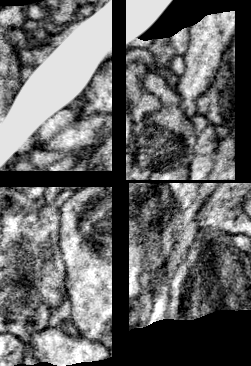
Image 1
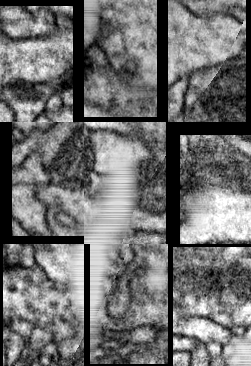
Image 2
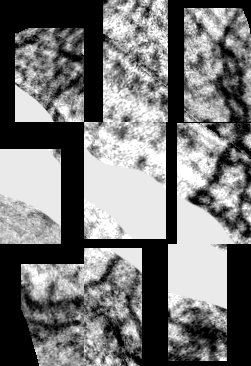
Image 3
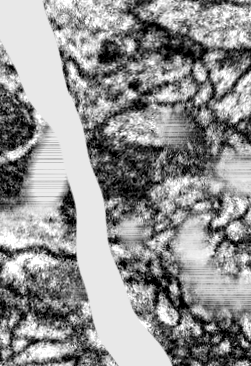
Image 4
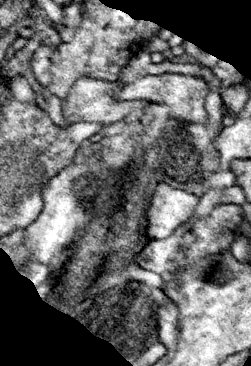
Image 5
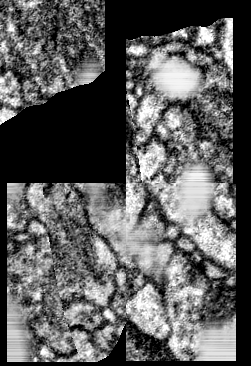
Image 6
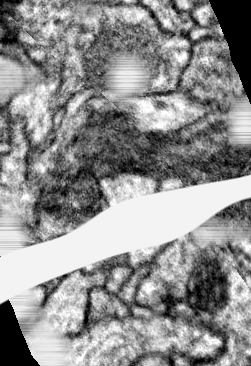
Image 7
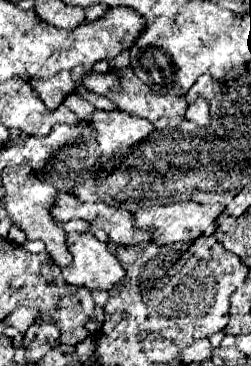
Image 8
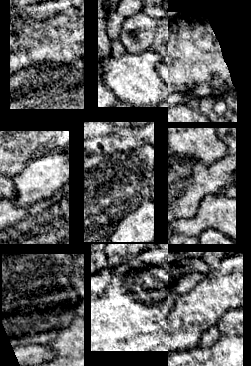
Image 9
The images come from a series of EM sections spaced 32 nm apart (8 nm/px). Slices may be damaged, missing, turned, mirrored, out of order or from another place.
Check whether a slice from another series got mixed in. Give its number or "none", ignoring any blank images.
3

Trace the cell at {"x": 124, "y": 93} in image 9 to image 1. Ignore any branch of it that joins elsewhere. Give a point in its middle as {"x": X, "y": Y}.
{"x": 72, "y": 130}

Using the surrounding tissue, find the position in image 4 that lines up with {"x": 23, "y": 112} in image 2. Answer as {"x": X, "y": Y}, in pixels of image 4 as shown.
{"x": 228, "y": 82}

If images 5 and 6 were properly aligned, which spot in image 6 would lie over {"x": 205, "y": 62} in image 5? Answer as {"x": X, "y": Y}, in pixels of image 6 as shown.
{"x": 156, "y": 44}

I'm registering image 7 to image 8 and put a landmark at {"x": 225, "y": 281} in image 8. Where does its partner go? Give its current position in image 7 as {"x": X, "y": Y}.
{"x": 166, "y": 45}

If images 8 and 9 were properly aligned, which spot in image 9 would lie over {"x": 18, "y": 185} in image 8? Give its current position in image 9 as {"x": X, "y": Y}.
{"x": 208, "y": 145}

